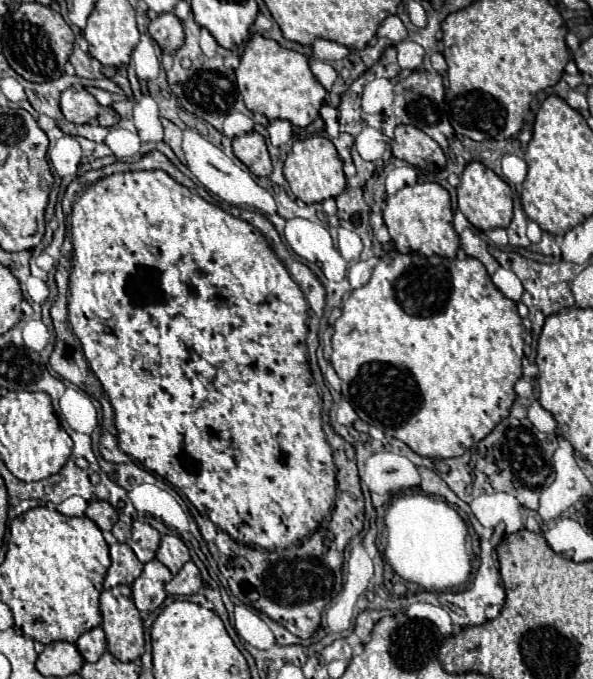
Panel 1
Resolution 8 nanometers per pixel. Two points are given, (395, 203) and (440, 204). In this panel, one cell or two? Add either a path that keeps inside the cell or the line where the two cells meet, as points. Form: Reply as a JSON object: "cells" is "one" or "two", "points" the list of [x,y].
{"cells":"one","points":[[406,205]]}

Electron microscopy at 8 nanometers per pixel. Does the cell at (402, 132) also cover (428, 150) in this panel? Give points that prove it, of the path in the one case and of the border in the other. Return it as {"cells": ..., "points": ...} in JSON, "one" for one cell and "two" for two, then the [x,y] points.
{"cells":"one","points":[[424,155]]}

